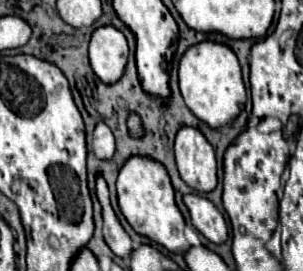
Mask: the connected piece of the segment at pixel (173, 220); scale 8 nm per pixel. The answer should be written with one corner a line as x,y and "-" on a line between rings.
129,158
117,178
117,202
121,214
139,236
145,236
177,254
185,254
191,248
183,234
185,220
175,204
175,192
169,174
159,162
151,158

